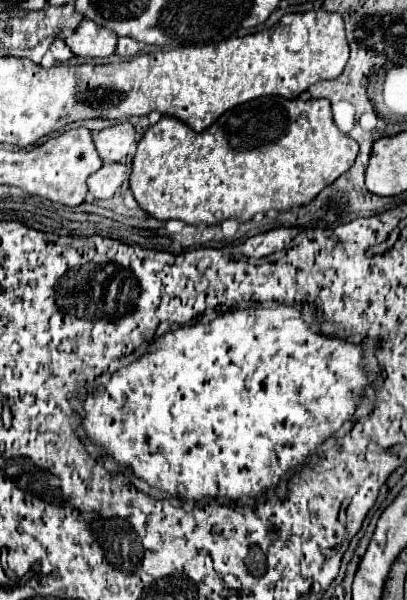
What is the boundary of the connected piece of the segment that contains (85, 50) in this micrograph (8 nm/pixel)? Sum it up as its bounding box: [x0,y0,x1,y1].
[66,18,116,58]

